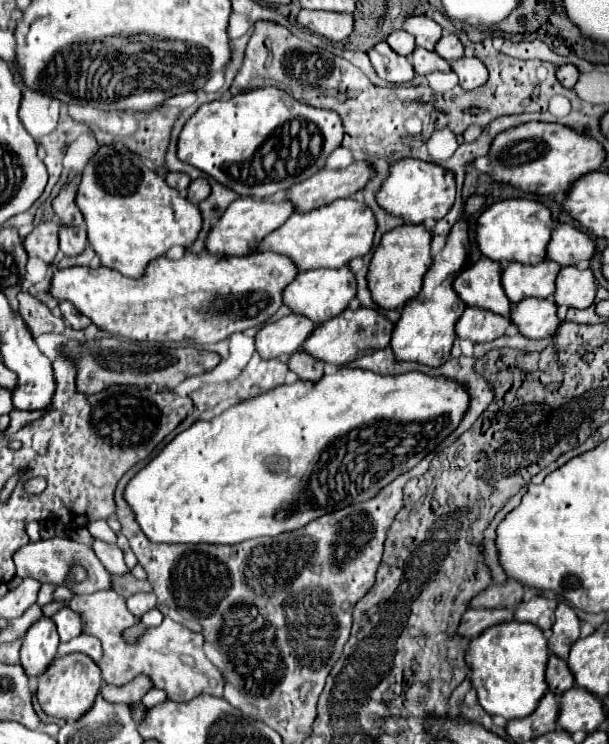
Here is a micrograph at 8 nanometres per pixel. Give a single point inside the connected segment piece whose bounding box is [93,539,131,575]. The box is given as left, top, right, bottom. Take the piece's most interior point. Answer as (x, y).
(111, 557)

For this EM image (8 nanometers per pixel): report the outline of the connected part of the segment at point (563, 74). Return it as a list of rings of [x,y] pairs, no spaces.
[[[561,65],[559,69],[557,69],[557,79],[559,79],[559,83],[563,85],[563,87],[567,87],[567,89],[573,89],[575,87],[575,83],[577,83],[577,79],[579,79],[579,69],[575,67],[575,65]]]

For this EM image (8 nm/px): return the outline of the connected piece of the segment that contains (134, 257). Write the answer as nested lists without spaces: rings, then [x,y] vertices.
[[[101,147],[95,157],[87,163],[79,193],[75,199],[77,207],[81,209],[85,223],[87,223],[87,237],[89,245],[95,249],[95,253],[101,257],[101,263],[105,267],[117,269],[127,277],[141,277],[147,269],[147,263],[151,259],[157,259],[165,255],[173,245],[191,247],[203,227],[203,217],[199,215],[199,207],[187,201],[179,195],[177,189],[169,187],[163,177],[159,177],[143,157],[133,155],[127,149],[113,149],[113,147]]]

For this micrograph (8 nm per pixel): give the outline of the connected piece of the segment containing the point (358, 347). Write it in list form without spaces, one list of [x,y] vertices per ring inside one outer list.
[[[359,307],[355,309],[347,309],[343,311],[343,315],[339,315],[339,319],[329,319],[327,323],[321,323],[315,327],[313,335],[303,343],[303,349],[309,351],[315,359],[325,361],[325,363],[333,363],[337,367],[351,363],[353,359],[367,355],[371,351],[377,349],[385,349],[391,341],[391,331],[393,331],[393,323],[377,309],[371,307]]]

